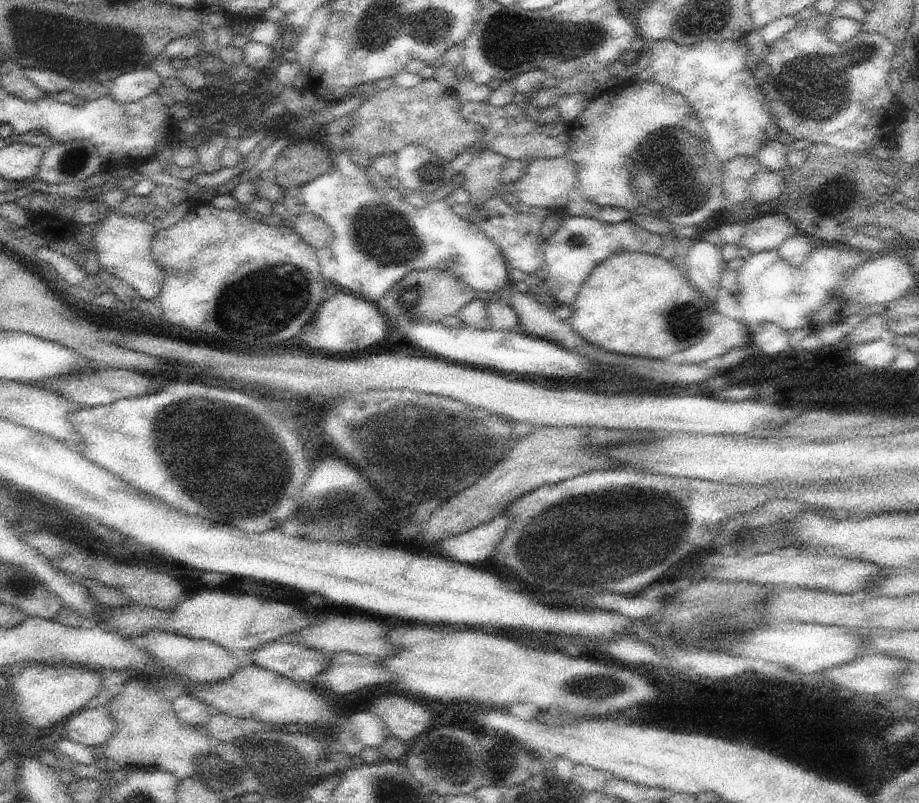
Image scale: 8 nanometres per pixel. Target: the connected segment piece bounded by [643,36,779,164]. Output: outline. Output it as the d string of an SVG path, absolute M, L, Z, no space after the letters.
M745 36L739 40L703 40L703 42L693 42L689 46L679 46L673 40L661 40L661 42L651 42L651 46L643 54L645 62L653 70L653 80L661 86L669 86L675 92L679 92L687 104L695 110L697 120L701 122L707 142L711 144L713 152L717 158L723 162L737 158L737 156L755 156L759 148L771 140L777 138L779 126L775 122L775 116L771 114L769 108L765 108L765 98L759 88L757 80L757 66L751 62L749 46L745 46Z

